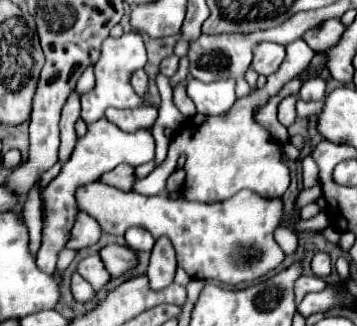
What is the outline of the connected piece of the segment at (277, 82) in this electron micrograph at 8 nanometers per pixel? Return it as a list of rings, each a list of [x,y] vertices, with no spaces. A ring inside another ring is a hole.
[[[297,39],[297,41],[289,43],[287,45],[287,57],[285,57],[285,61],[281,63],[281,67],[273,75],[267,77],[267,85],[261,89],[261,105],[271,95],[275,95],[287,81],[291,81],[293,77],[297,77],[303,71],[307,71],[309,65],[311,65],[313,55],[315,55],[315,51],[303,39]]]

